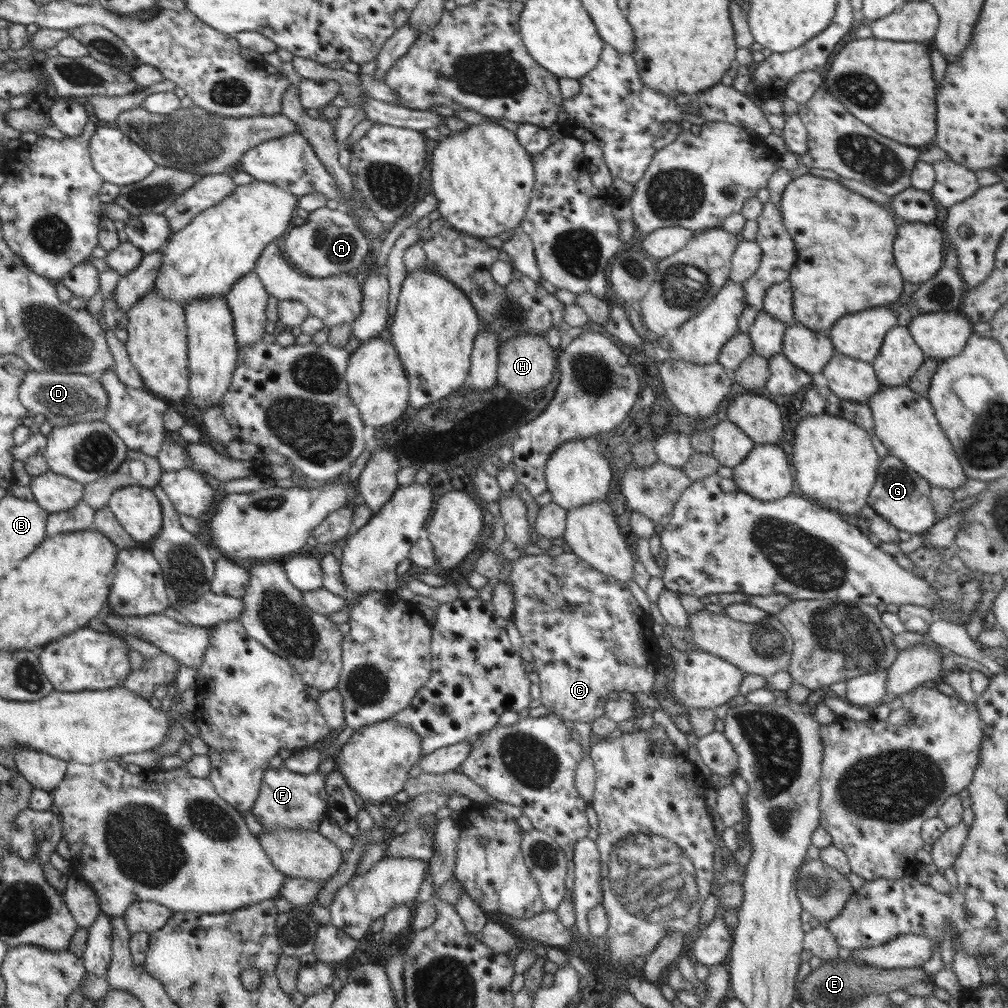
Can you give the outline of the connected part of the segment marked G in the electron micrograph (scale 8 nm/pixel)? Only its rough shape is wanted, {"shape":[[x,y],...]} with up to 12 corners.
{"shape":[[888,454],[867,505],[898,531],[937,522],[931,485]]}

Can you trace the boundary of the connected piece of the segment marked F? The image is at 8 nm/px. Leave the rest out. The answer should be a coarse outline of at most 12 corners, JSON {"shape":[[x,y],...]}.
{"shape":[[264,771],[251,808],[269,830],[317,831],[327,774]]}

